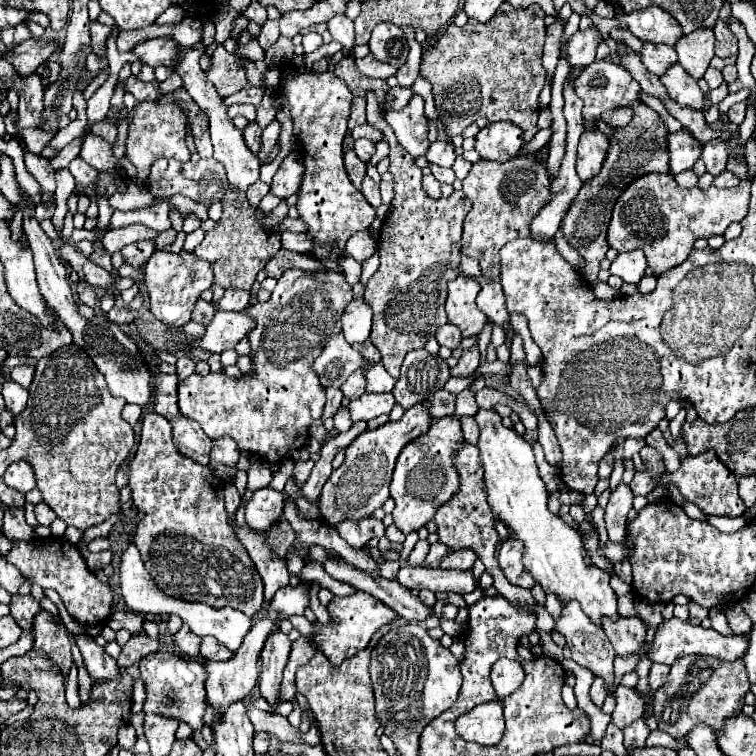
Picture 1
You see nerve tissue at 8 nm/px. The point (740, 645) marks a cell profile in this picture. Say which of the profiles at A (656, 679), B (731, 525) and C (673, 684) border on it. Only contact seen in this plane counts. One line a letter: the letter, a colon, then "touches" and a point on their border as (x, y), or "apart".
A: touches (662, 663)
B: apart
C: touches (707, 655)

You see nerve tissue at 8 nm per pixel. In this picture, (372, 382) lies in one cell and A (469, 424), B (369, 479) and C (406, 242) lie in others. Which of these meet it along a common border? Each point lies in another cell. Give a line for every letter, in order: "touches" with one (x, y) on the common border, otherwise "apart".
A: apart
B: apart
C: touches (387, 371)

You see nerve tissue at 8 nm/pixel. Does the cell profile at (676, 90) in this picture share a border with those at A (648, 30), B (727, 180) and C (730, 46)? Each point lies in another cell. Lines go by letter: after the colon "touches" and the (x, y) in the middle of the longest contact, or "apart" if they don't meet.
A: apart
B: apart
C: apart

